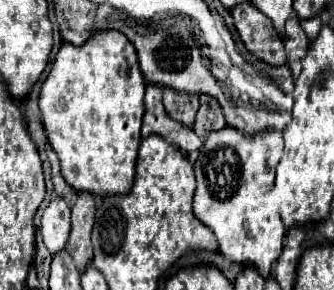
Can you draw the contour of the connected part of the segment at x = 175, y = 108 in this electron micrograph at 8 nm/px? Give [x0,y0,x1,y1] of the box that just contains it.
[163,89,199,125]

